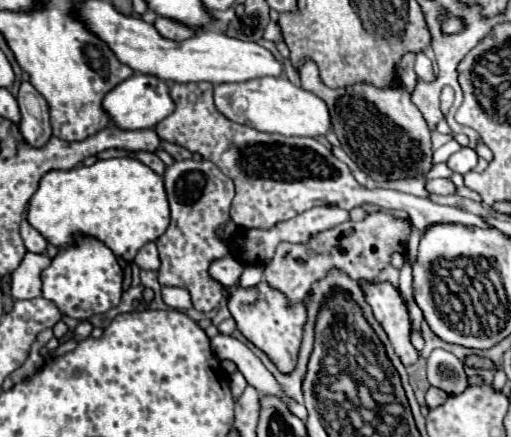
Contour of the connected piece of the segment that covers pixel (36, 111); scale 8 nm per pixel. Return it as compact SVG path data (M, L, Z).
M22 81L16 99L20 105L20 131L24 139L34 147L44 147L52 135L46 99L30 85L30 81Z

